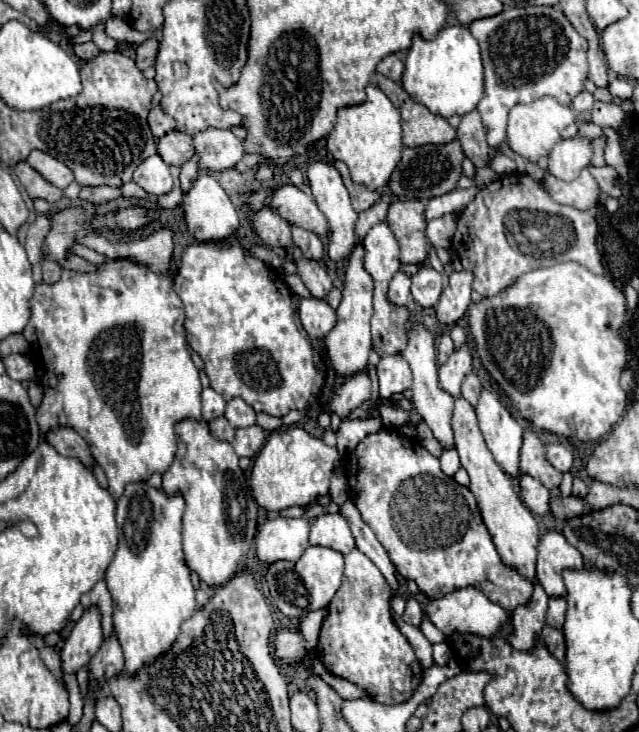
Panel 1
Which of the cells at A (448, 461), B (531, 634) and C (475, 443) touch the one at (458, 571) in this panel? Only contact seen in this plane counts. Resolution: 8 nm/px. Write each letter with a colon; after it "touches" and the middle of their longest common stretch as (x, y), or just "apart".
A: touches (441, 469)
B: touches (527, 600)
C: touches (493, 540)

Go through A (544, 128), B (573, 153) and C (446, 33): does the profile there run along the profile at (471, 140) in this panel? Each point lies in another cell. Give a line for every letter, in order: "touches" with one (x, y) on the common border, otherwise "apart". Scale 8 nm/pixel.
A: apart
B: apart
C: touches (469, 112)

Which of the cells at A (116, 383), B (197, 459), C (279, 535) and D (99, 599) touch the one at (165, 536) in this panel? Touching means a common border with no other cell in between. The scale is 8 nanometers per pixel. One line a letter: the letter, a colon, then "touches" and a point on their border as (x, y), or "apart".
A: touches (129, 484)
B: touches (180, 524)
C: apart
D: touches (112, 605)

